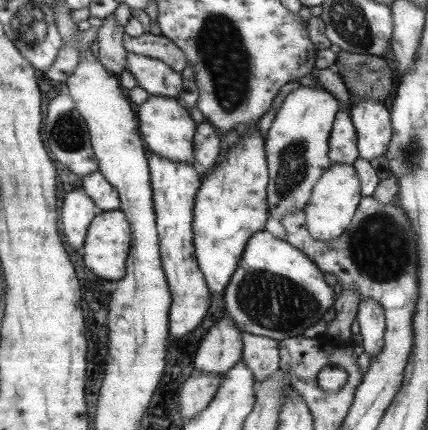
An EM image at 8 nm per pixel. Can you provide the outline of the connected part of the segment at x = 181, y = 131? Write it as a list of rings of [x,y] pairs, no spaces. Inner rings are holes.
[[[150,95],[144,104],[137,106],[136,111],[140,121],[140,132],[143,132],[144,140],[154,154],[160,154],[172,162],[194,164],[194,138],[198,124],[192,119],[187,106],[180,104],[177,98]]]

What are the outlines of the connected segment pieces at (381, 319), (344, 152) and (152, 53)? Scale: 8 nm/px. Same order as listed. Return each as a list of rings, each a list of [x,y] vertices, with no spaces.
[[[366,298],[359,302],[357,310],[357,322],[360,323],[360,334],[362,336],[361,350],[370,354],[370,358],[378,356],[384,344],[385,314],[384,308],[372,300]]]
[[[340,108],[336,115],[334,130],[330,138],[331,163],[354,165],[359,158],[358,132],[354,120],[346,108]]]
[[[150,32],[139,36],[137,40],[125,37],[124,48],[128,52],[134,52],[140,56],[163,60],[178,73],[188,67],[187,56],[183,49],[164,35],[155,35]]]

